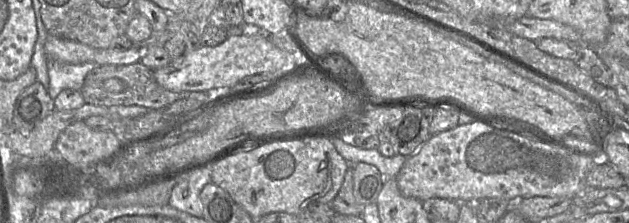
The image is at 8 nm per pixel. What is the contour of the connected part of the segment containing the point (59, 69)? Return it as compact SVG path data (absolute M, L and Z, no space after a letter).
M47 56L49 84L47 91L52 99L64 89L80 91L84 79L97 65L93 61L70 64Z

